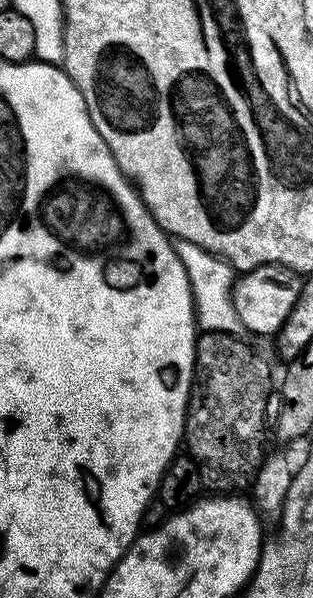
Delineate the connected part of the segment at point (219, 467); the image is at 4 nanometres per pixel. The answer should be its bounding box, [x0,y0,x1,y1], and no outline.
[183,331,274,493]

